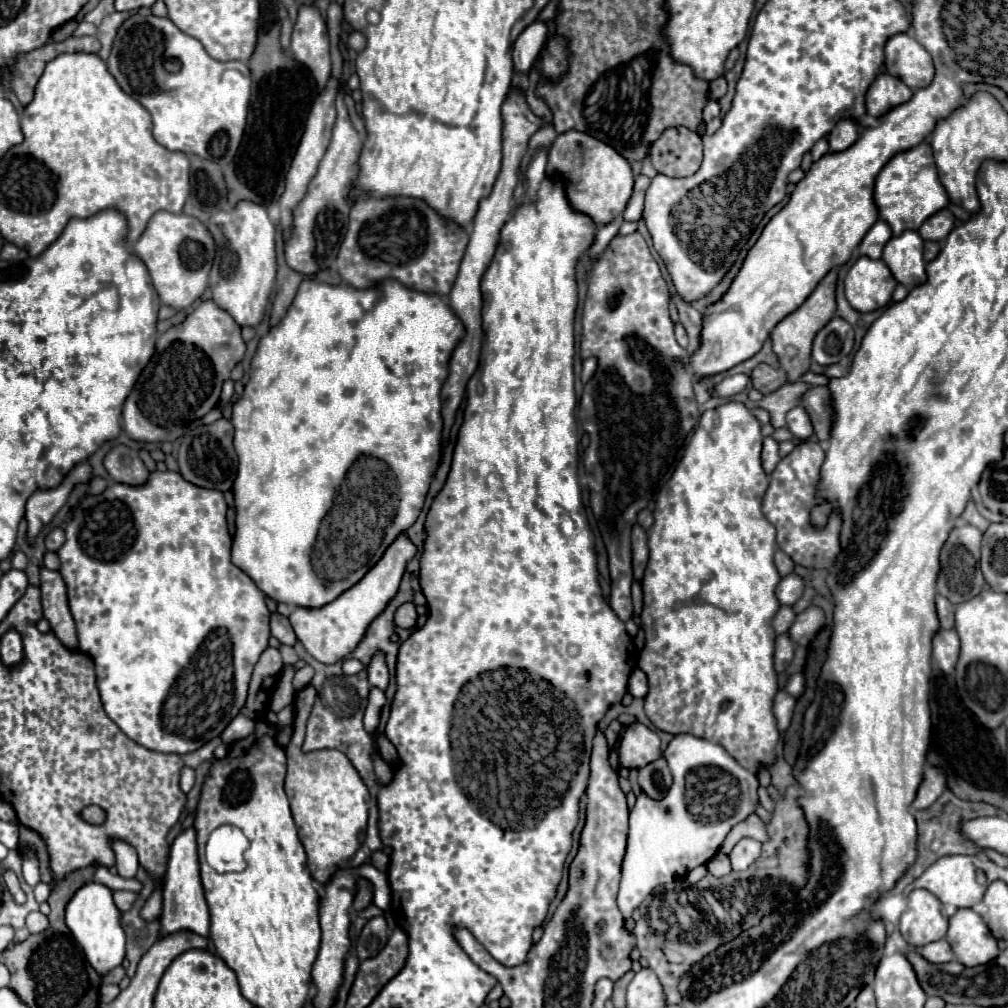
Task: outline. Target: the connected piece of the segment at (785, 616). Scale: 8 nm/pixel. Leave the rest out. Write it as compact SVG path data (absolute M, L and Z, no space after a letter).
M781 606L779 612L775 614L775 620L773 620L773 628L777 634L785 634L789 628L791 628L791 622L795 622L795 610L793 606Z

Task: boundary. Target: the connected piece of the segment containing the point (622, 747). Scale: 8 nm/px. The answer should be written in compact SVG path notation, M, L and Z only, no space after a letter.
M631 724L625 728L619 742L619 762L623 768L643 768L661 756L661 740L645 724Z

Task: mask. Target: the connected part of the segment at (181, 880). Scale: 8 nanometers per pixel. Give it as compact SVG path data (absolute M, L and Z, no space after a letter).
M185 828L171 844L169 868L165 876L163 888L163 916L161 916L161 936L173 934L179 930L191 930L199 936L209 934L209 908L203 894L203 884L199 876L199 856L197 856L197 842L195 842L195 828Z

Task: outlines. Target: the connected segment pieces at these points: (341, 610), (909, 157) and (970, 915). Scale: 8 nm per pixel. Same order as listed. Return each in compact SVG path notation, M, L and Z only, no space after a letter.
M401 534L387 548L383 558L355 586L351 586L351 590L345 590L339 598L335 598L335 602L329 602L327 606L321 606L315 610L297 606L289 614L289 622L291 622L297 638L303 642L305 650L323 664L335 664L335 662L347 658L347 654L365 636L367 626L383 612L383 608L389 604L389 600L397 594L401 576L405 572L405 564L415 556L415 552L417 550L411 544L411 540L405 534Z
M927 142L895 154L879 172L875 182L875 202L879 206L879 216L891 226L893 236L903 234L905 230L919 230L919 226L935 212L943 210L949 204L949 196L939 182L933 152Z
M961 908L949 918L947 942L953 948L955 960L963 966L981 966L999 954L991 930L987 930L985 924L983 932L983 918L971 908Z

